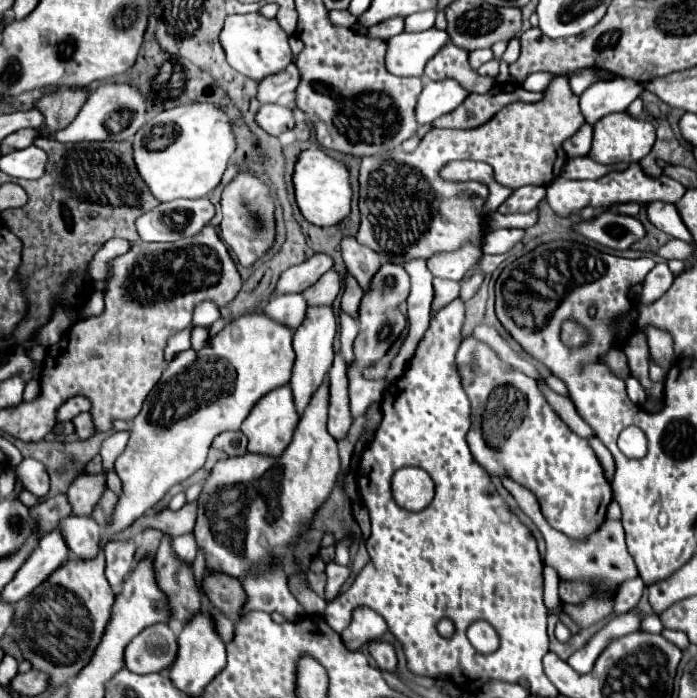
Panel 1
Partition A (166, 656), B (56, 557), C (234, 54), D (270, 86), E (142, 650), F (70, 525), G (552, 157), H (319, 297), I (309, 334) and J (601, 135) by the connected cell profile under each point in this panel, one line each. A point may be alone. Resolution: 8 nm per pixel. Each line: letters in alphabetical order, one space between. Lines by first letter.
A E
B
C
D
F
G
H
I
J

